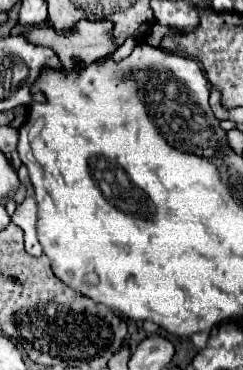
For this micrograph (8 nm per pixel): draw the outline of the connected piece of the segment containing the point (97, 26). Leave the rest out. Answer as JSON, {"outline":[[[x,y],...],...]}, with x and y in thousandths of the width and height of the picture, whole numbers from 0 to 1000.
{"outline":[[[342,49],[342,54],[325,54],[317,76],[292,81],[292,86],[226,86],[218,76],[202,76],[202,65],[169,65],[169,70],[144,70],[144,76],[111,76],[103,97],[111,97],[119,114],[136,114],[152,124],[193,124],[193,130],[226,135],[267,184],[350,184],[350,173],[374,173],[399,157],[440,151],[449,141],[465,141],[481,130],[457,108],[457,76],[465,76],[457,54]]]}

